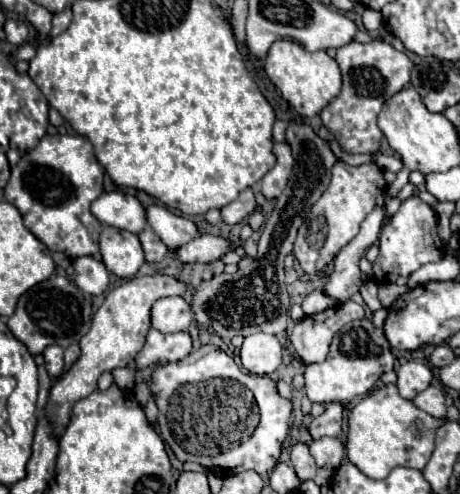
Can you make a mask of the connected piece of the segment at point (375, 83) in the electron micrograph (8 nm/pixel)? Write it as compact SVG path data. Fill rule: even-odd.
M383 41L371 43L347 43L337 49L335 61L339 63L343 75L343 91L341 95L331 101L323 111L321 119L323 125L329 129L333 139L341 145L341 149L349 155L355 153L375 153L379 149L379 141L383 133L377 127L377 113L381 111L383 103L393 97L403 87L409 87L409 75L413 63L409 57Z

